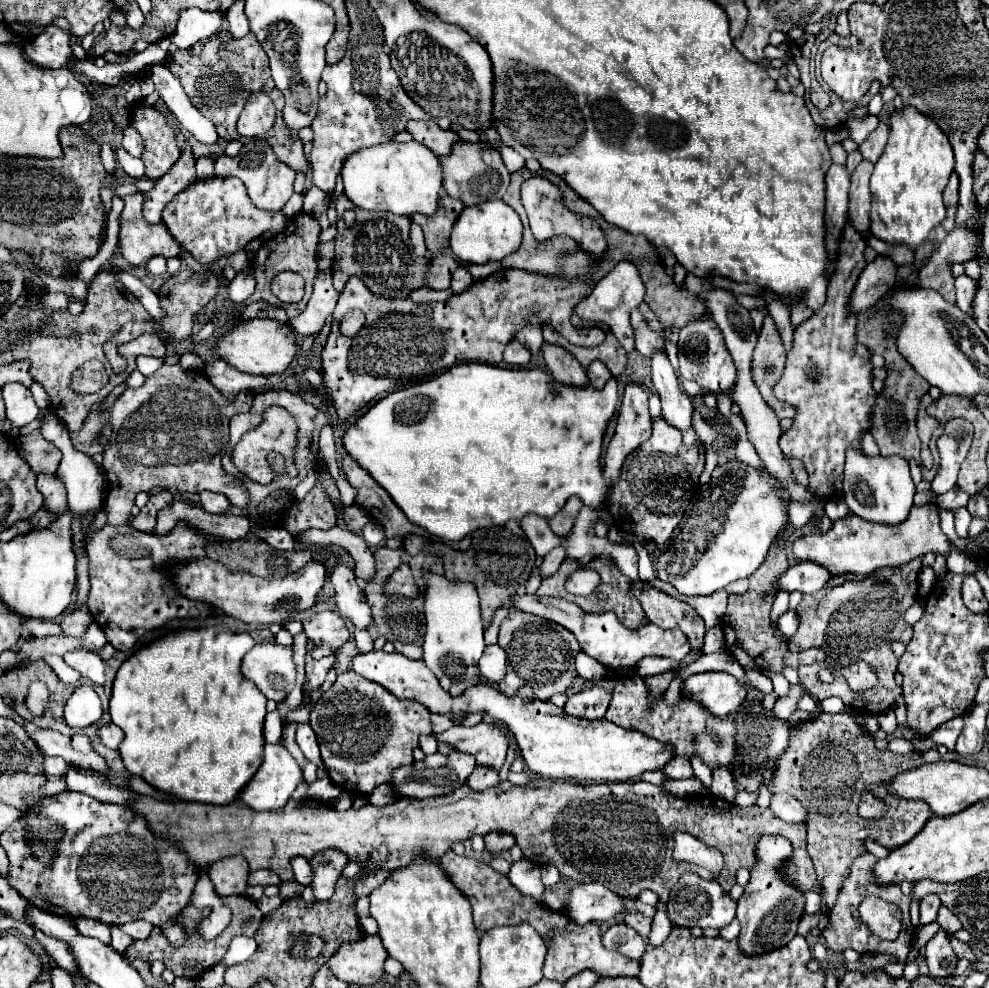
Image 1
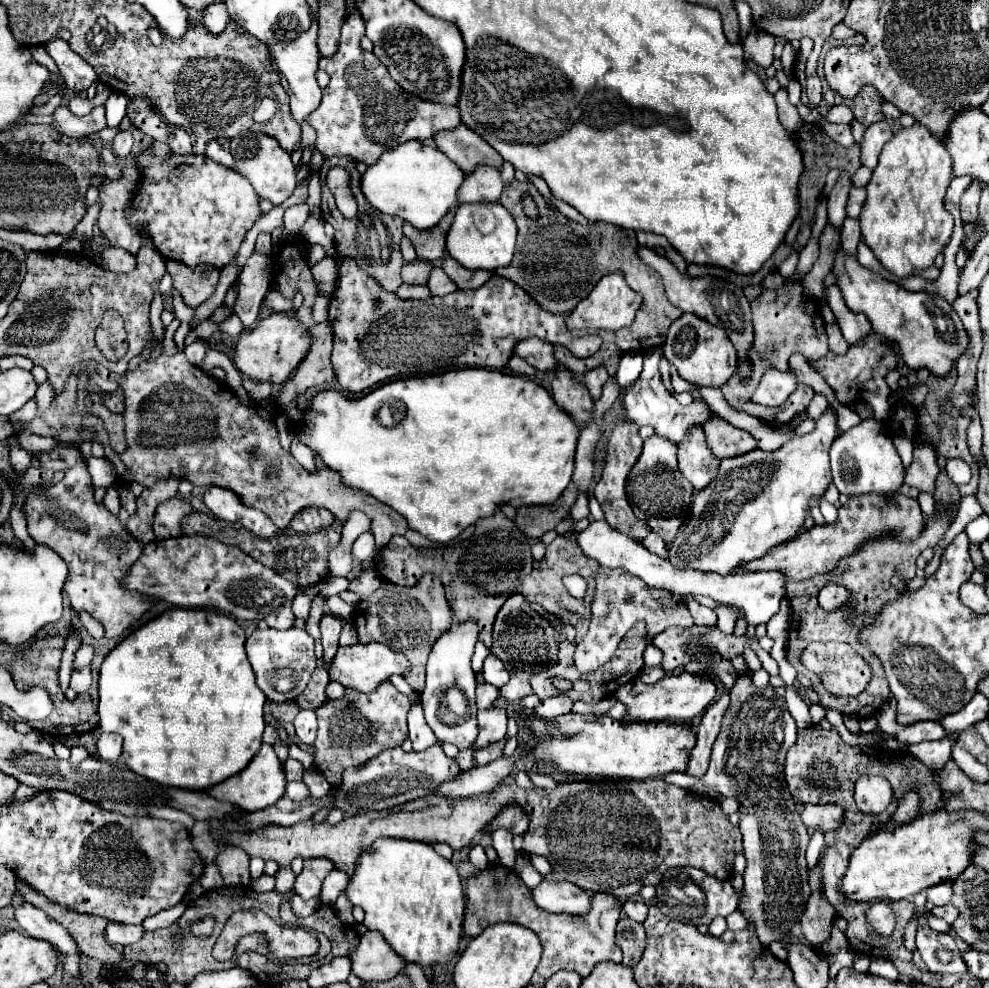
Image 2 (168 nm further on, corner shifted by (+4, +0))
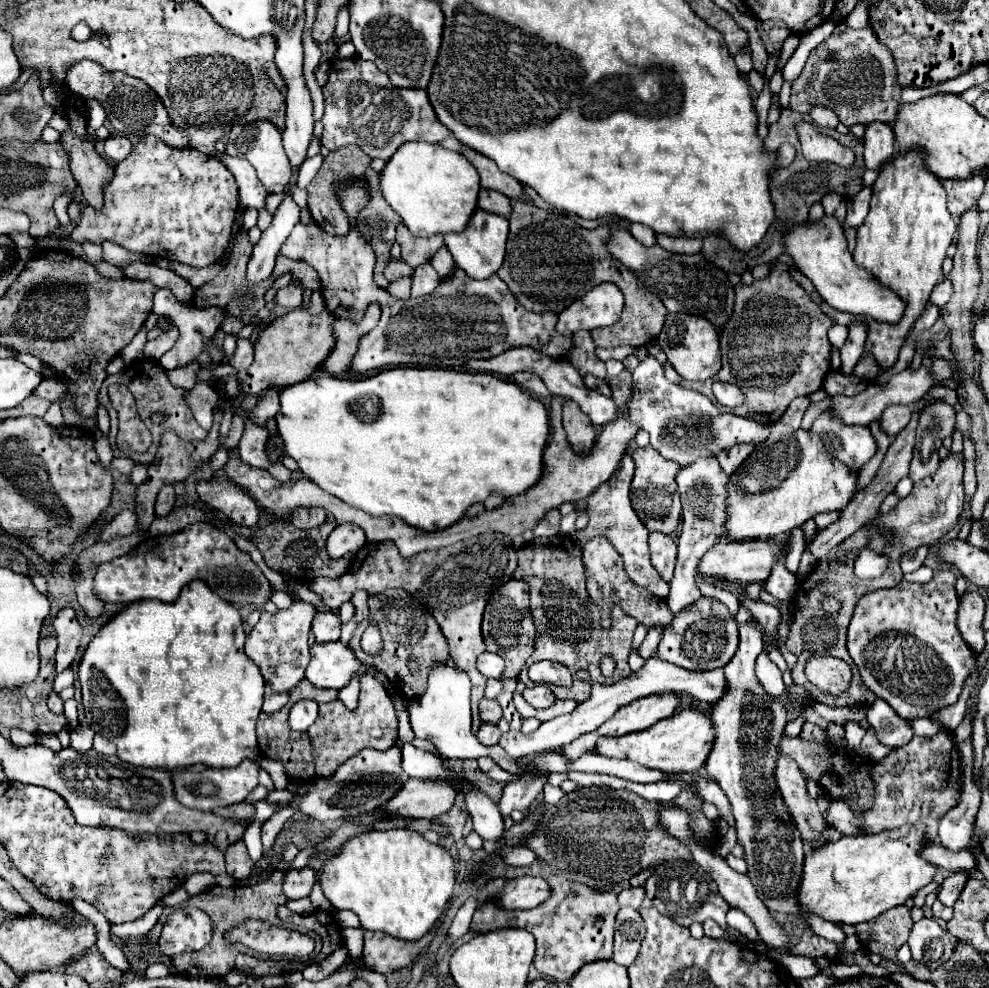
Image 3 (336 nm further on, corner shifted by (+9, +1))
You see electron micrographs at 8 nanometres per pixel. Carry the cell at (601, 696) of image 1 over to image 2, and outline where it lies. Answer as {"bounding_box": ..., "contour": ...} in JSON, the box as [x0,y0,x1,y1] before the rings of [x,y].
{"bounding_box":[534,695,574,717],"contour":[[[558,695],[558,697],[550,697],[546,701],[540,701],[534,709],[536,715],[540,717],[558,717],[558,715],[566,715],[572,711],[574,701],[568,695]]]}

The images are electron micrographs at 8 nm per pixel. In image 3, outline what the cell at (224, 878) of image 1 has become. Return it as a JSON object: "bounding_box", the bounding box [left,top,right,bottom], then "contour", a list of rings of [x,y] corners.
{"bounding_box":[225,840,253,880],"contour":[[[243,840],[231,844],[225,850],[225,862],[227,862],[227,872],[235,878],[235,880],[247,880],[251,876],[253,870],[253,862],[247,854],[247,846]]]}

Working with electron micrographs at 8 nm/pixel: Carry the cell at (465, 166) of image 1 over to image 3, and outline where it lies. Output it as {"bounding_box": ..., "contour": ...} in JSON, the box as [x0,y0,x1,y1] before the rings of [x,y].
{"bounding_box":[479,190,511,218],"contour":[[[481,190],[479,194],[479,208],[491,214],[499,214],[505,218],[511,218],[511,200],[495,190]]]}

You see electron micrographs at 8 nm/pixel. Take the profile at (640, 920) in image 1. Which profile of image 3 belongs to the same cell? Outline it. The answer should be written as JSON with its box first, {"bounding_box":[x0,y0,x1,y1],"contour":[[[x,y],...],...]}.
{"bounding_box":[619,886,645,908],"contour":[[[639,886],[639,888],[623,888],[619,892],[619,904],[621,906],[631,906],[631,908],[639,908],[641,902],[645,898],[645,888]]]}

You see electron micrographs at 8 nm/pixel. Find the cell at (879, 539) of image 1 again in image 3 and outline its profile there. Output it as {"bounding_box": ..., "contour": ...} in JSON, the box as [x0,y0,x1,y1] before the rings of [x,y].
{"bounding_box":[697,540,781,584],"contour":[[[721,540],[715,546],[711,546],[711,550],[705,552],[703,560],[699,560],[699,568],[697,572],[701,572],[703,576],[719,576],[731,582],[743,582],[743,584],[751,584],[751,582],[759,582],[759,580],[767,580],[773,560],[781,554],[781,546],[775,544],[773,540],[743,540],[739,544],[735,542],[727,542]]]}

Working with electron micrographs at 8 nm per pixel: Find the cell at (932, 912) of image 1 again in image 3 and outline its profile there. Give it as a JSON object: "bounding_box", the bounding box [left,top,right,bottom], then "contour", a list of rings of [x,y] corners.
{"bounding_box":[937,872,967,906],"contour":[[[953,872],[949,878],[943,880],[941,892],[937,894],[937,898],[939,898],[945,906],[953,906],[955,900],[959,898],[959,894],[963,892],[965,884],[967,884],[967,874],[963,874],[963,872]]]}

